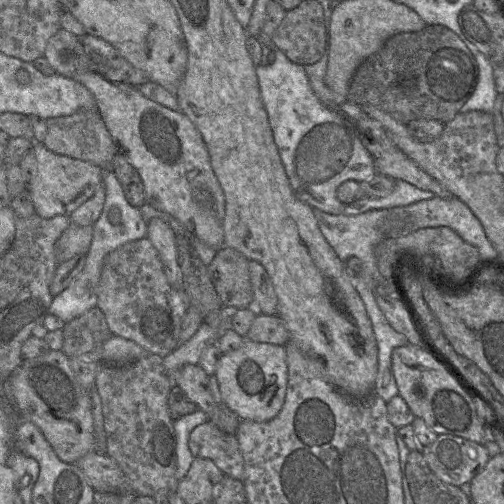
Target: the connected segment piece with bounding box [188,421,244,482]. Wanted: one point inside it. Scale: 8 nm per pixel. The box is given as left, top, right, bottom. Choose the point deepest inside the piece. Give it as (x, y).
(206, 441)

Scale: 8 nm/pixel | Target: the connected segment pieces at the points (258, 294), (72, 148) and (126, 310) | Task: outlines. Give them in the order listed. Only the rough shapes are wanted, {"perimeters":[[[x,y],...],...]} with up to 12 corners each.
{"perimeters":[[[249,262],[256,314],[276,315],[278,299],[265,268]],[[97,108],[46,120],[43,145],[107,170],[119,148]],[[147,237],[105,257],[112,335],[166,357],[189,306]]]}

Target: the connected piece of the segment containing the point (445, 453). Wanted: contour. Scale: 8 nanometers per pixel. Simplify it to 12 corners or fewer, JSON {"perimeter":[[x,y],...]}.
{"perimeter":[[438,435],[422,454],[441,481],[470,483],[490,459],[483,444]]}

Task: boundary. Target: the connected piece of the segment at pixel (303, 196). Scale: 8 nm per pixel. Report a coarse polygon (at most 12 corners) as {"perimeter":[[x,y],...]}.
{"perimeter":[[275,50],[256,66],[294,195],[332,215],[337,188],[376,174],[352,122],[323,105],[304,67]]}

